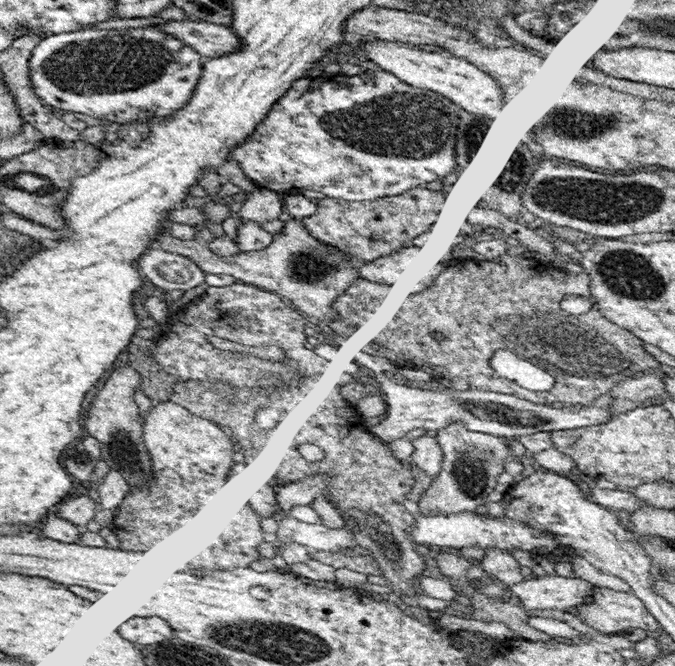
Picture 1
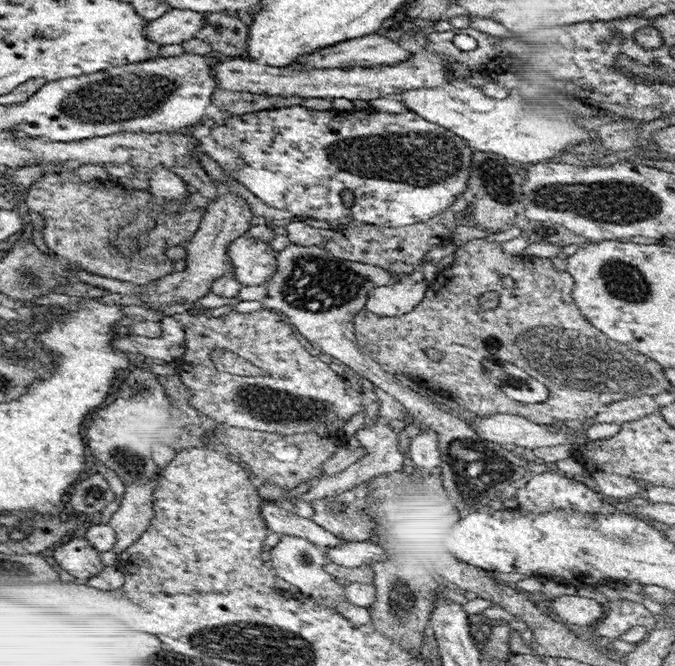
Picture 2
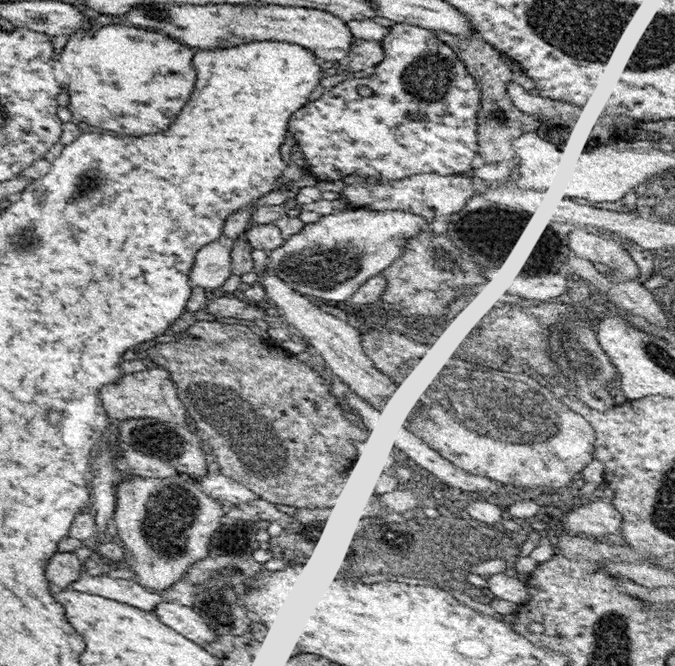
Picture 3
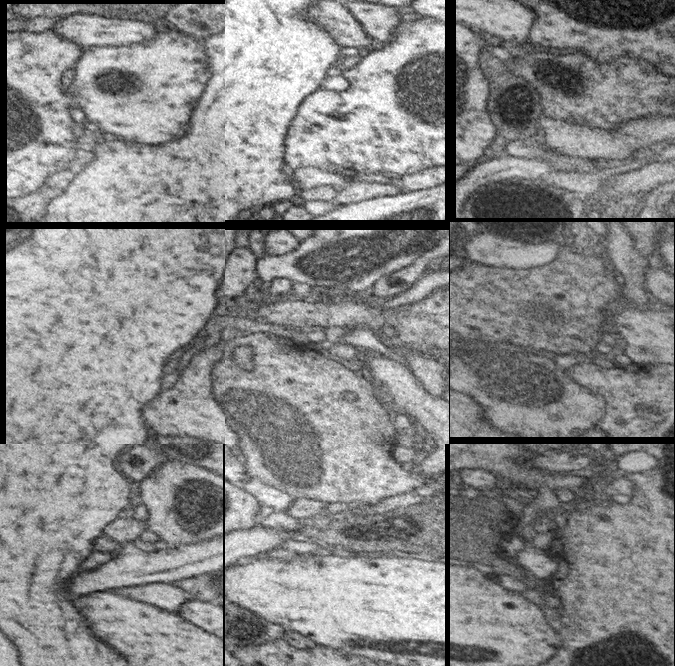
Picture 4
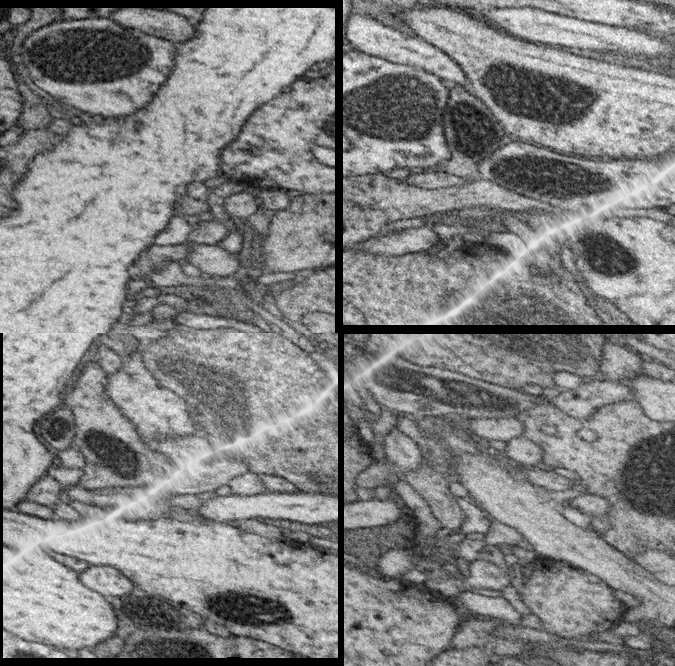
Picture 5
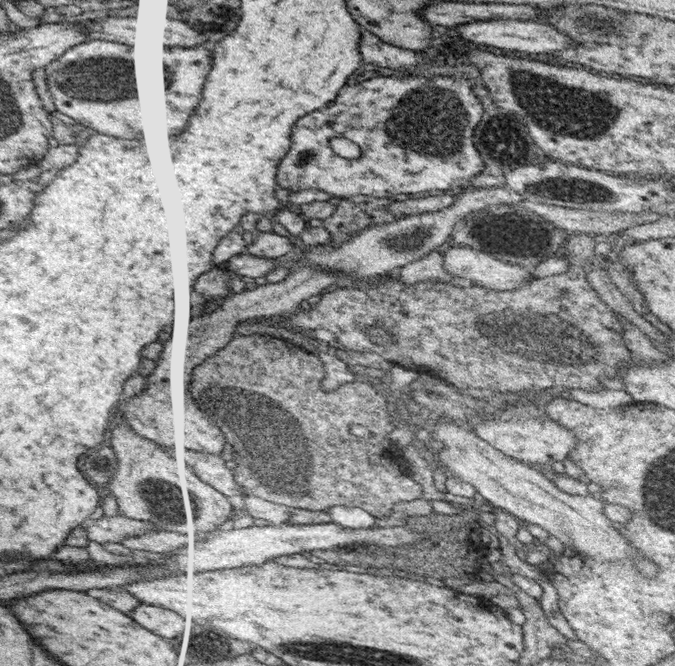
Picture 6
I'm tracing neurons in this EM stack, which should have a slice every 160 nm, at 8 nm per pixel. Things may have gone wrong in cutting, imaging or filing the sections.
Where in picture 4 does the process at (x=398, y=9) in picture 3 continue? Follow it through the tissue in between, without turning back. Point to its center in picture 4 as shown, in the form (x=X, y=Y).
(x=473, y=6)

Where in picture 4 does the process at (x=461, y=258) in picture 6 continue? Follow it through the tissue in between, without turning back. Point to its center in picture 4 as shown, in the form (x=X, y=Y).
(x=484, y=249)

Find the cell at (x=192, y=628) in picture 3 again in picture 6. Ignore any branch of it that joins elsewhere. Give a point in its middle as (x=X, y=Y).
(x=165, y=623)

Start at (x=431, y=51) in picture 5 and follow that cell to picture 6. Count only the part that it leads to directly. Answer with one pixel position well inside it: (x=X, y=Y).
(x=372, y=51)

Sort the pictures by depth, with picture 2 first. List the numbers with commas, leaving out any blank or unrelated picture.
2, 1, 5, 6, 4, 3

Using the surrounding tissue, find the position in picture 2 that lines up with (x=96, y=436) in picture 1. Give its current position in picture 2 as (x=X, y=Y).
(x=114, y=472)

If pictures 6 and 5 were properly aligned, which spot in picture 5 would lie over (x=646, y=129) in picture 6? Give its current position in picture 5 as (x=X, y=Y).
(x=615, y=117)

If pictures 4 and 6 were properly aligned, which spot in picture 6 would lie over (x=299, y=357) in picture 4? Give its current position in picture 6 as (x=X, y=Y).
(x=290, y=359)

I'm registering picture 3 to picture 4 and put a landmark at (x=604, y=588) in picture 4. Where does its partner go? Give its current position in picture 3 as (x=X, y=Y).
(x=584, y=619)

